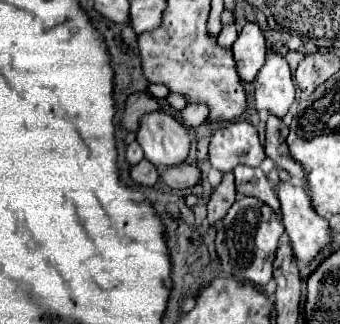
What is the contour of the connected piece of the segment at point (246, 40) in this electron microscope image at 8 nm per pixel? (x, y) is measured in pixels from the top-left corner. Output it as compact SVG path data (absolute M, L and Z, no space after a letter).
M248 22L240 30L240 34L232 46L232 52L234 52L238 76L244 82L252 82L256 78L258 70L262 68L262 64L266 62L266 54L268 54L264 34L260 32L260 28L254 22Z

